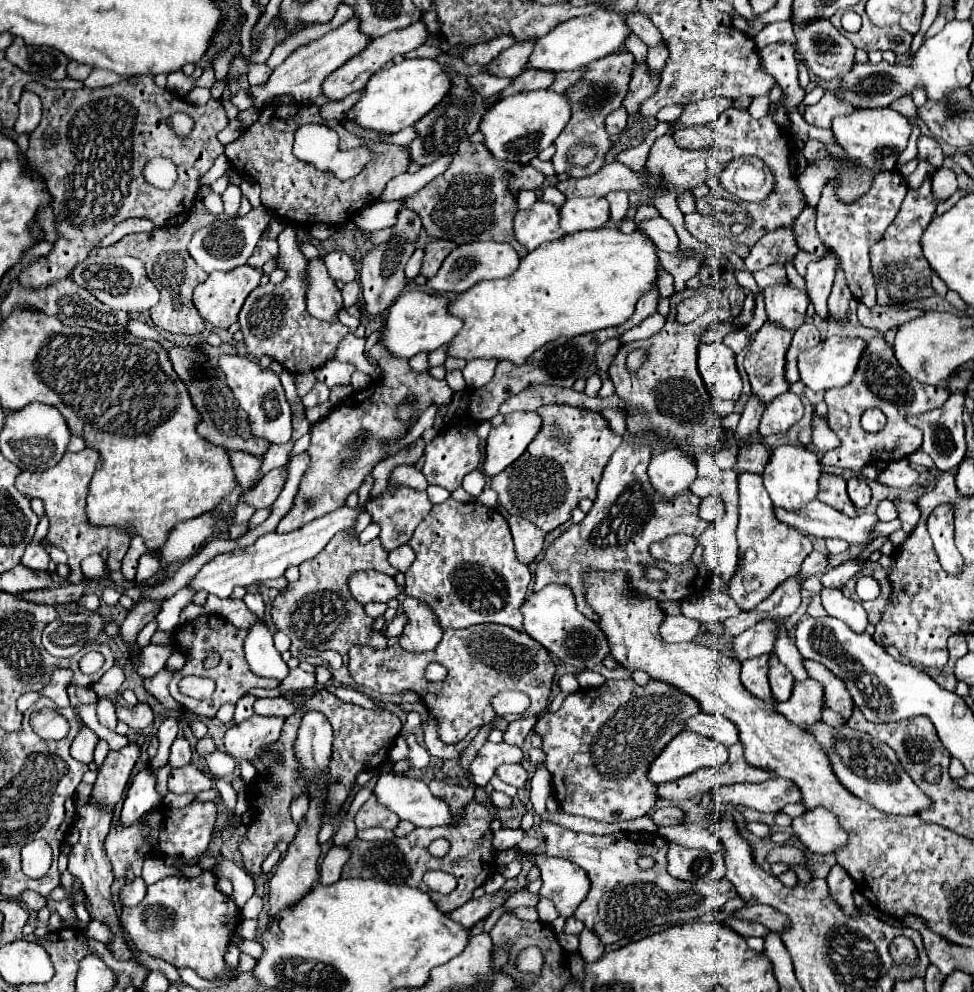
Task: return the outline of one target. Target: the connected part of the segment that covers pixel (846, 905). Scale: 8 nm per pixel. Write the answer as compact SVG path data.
M834 865L830 869L830 875L826 877L828 887L832 897L840 903L840 907L846 913L858 913L858 909L854 907L854 899L852 899L852 891L854 891L854 881L852 877L846 873L846 869L842 869L840 865Z

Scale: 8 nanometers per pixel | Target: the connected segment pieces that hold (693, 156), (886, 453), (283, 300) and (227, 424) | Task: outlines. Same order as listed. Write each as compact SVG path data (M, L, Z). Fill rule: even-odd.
M662 135L656 139L656 143L650 149L648 161L646 161L646 173L654 179L650 181L650 189L658 183L656 173L664 171L666 179L670 185L674 185L676 191L686 191L692 189L694 185L704 183L706 179L706 161L710 159L710 153L700 149L700 151L688 151L676 147L672 135Z
M872 339L868 341L866 353L860 359L858 371L854 379L842 387L842 389L830 389L824 395L824 401L828 405L828 423L830 429L838 435L842 445L838 449L832 449L830 453L824 453L820 459L824 465L834 465L842 469L850 469L854 473L860 473L866 465L876 463L876 461L898 461L906 459L910 453L918 451L922 445L922 433L908 425L906 417L908 415L918 415L924 411L930 411L932 407L940 407L948 399L948 391L940 385L932 385L932 393L928 385L918 383L910 379L902 367L898 365L892 347L886 345L884 339ZM868 407L878 407L886 415L886 427L878 433L866 433L860 427L860 415Z
M288 225L278 235L278 269L286 271L286 279L282 283L258 285L244 301L240 311L240 329L244 333L244 343L250 355L262 357L270 355L278 363L282 363L290 373L308 373L318 369L326 361L334 357L338 341L346 335L348 327L340 321L326 323L314 319L306 313L306 265L308 259L298 247L296 229Z
M218 379L194 381L188 387L188 391L194 401L194 407L202 413L202 423L198 425L198 433L204 439L208 439L214 445L220 445L224 449L230 449L230 451L246 451L258 459L264 457L264 453L270 449L272 443L266 441L264 437L254 437L250 433L250 419L246 417L246 411L238 407L238 401L234 399L226 381L218 381Z

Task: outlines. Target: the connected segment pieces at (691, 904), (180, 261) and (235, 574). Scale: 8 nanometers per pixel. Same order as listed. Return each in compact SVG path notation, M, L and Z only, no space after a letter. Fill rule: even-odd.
M542 819L542 835L546 839L548 857L562 857L582 867L590 877L590 891L578 905L574 917L580 919L604 945L618 943L634 933L656 925L678 925L694 921L708 911L722 907L738 893L726 879L708 883L686 883L670 877L666 871L666 839L658 833L612 833L586 835L570 831L558 823ZM640 855L656 857L656 867L640 871L636 859Z
M198 205L196 211L198 211L196 213L198 219L190 217L184 225L160 227L160 229L154 229L152 233L132 233L132 235L126 235L124 239L120 239L116 245L100 249L102 257L118 257L122 253L128 253L128 255L132 255L144 263L150 281L160 291L160 303L150 309L150 317L158 329L164 329L170 333L194 335L194 333L200 333L204 329L204 321L192 303L192 291L198 283L206 281L208 275L190 257L188 243L196 231L194 221L210 221L210 215L204 211L202 205Z
M342 505L340 509L336 509L332 513L326 513L324 517L318 517L318 519L306 523L302 529L296 529L296 531L290 531L290 533L276 533L276 531L266 533L266 535L258 537L258 541L252 543L252 545L248 545L248 547L234 549L232 553L216 555L210 563L206 563L188 581L186 587L192 589L194 593L206 591L206 593L216 595L220 599L226 599L226 597L232 595L232 589L236 585L248 587L252 583L260 583L260 581L266 581L266 579L282 577L284 571L290 565L300 565L300 563L312 559L312 557L316 557L336 533L354 529L354 523L356 523L356 519L358 519L360 513L362 513L362 505L356 505L356 507Z

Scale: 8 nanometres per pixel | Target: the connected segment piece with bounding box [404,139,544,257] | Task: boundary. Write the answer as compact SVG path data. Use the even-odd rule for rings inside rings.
M462 141L454 161L444 175L430 181L418 193L406 199L408 209L414 209L430 237L448 239L458 245L468 241L506 241L520 257L528 251L516 243L512 231L512 217L516 213L516 197L520 189L538 189L544 183L544 175L530 165L514 165L498 161L484 143Z

